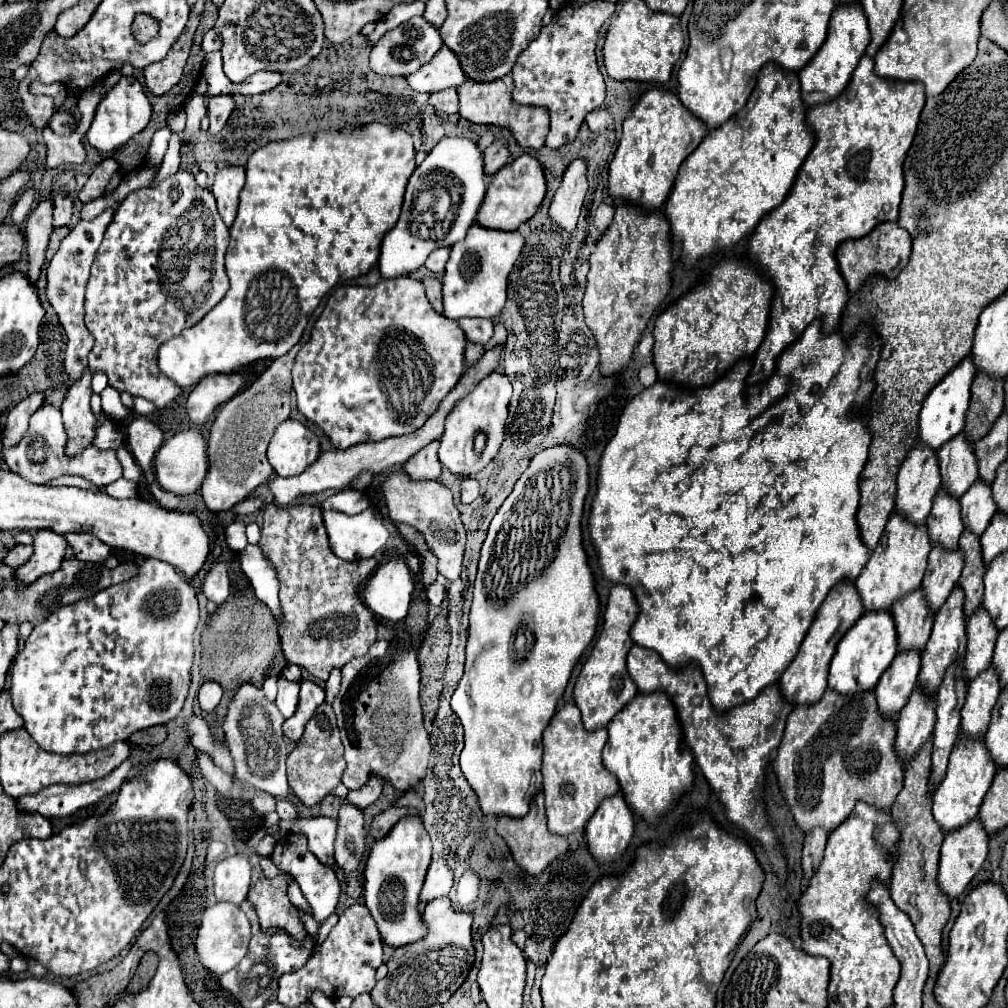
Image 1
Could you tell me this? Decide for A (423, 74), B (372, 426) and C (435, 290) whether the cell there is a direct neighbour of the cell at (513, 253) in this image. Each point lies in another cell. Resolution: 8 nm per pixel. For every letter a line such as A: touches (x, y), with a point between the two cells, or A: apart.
A: apart
B: touches (448, 317)
C: touches (441, 294)

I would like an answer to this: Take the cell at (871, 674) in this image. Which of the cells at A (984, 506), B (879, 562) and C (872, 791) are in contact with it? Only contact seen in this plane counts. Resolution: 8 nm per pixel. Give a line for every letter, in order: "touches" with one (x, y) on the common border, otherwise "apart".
A: apart
B: touches (877, 611)
C: touches (849, 695)

